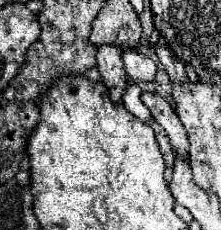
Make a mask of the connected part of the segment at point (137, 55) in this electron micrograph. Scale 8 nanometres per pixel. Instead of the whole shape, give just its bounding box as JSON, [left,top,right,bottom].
[123,51,157,83]

